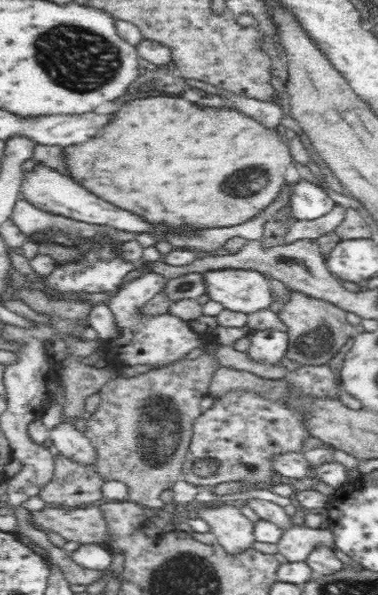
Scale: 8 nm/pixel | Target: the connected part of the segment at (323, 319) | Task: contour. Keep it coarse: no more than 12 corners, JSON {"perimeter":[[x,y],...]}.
{"perimeter":[[291,293],[284,356],[329,363],[355,334],[347,311]]}

